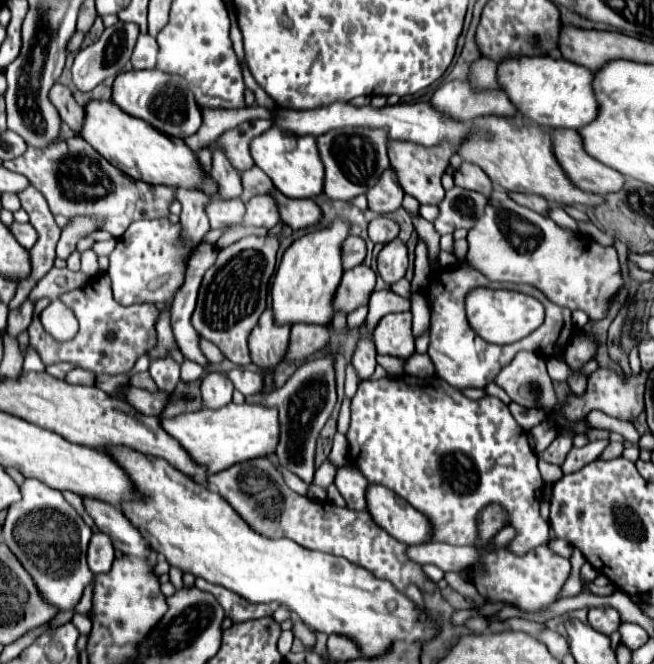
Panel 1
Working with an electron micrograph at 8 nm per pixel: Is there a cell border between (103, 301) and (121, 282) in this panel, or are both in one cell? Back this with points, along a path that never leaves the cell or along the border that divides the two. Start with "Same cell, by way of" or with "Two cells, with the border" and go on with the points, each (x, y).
Two cells, with the border (106, 272), (111, 279), (111, 286), (114, 299), (118, 303), (120, 303), (120, 305), (130, 306), (142, 303), (156, 304)

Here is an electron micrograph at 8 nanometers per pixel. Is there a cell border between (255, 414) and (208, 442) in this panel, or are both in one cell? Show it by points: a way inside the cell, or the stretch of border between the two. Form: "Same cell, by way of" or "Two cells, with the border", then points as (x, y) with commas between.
Same cell, by way of (232, 431)

